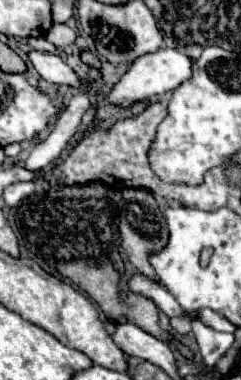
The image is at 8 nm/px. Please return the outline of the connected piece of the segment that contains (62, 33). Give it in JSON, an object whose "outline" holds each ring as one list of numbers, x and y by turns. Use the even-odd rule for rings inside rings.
{"outline":[[53,24,53,28,47,32,45,38,61,50,61,48,73,44,75,38,77,38,77,34,75,34,75,30,71,30,67,24]]}

